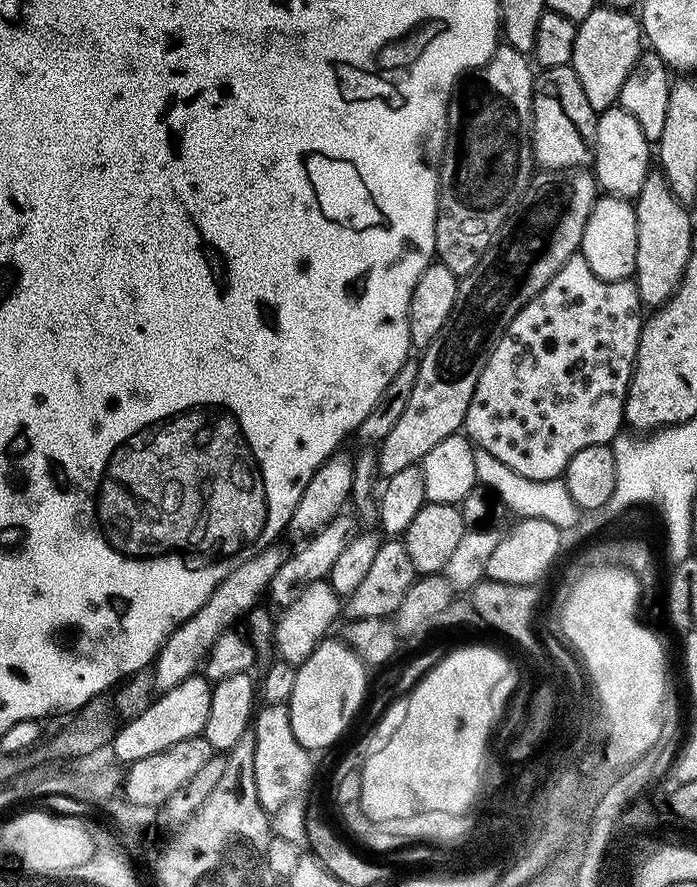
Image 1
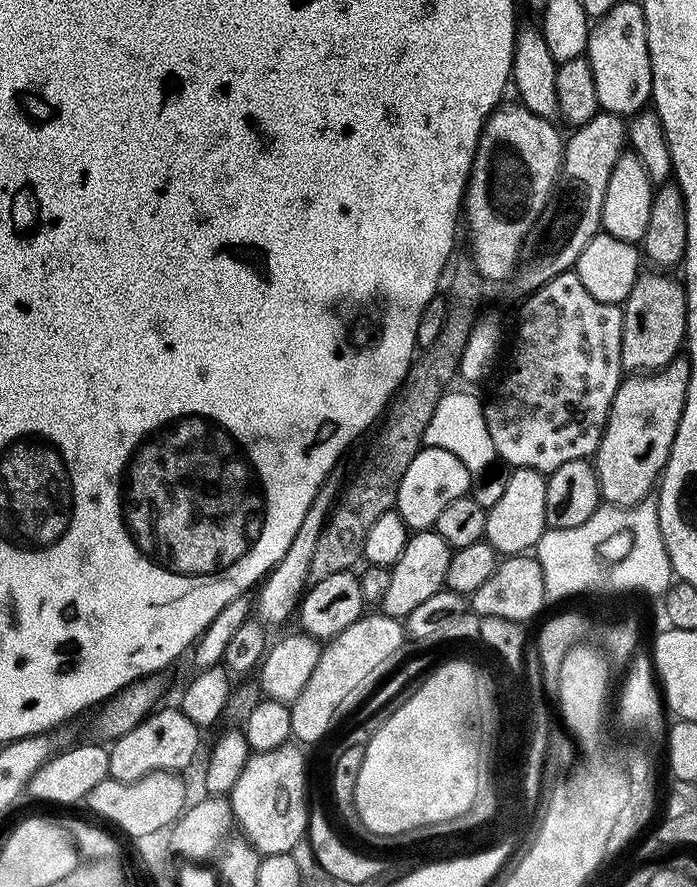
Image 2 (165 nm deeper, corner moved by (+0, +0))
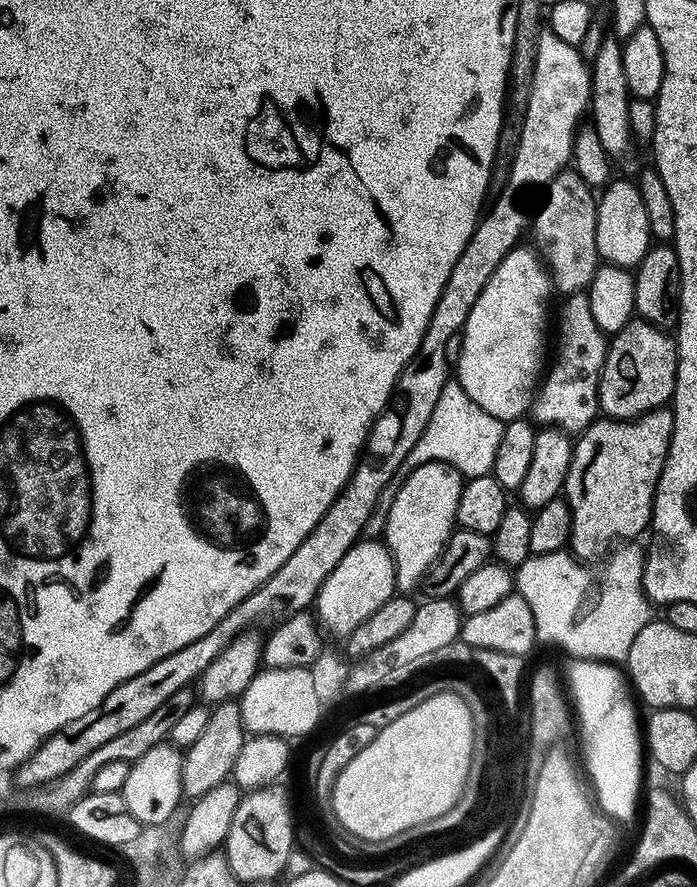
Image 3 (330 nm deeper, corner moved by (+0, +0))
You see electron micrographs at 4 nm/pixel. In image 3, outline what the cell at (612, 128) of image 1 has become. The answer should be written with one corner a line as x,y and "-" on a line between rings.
613,179
599,193
596,206
596,241
603,263
632,270
648,253
653,238
650,218
646,218
646,202
642,202
639,187
631,179
619,179

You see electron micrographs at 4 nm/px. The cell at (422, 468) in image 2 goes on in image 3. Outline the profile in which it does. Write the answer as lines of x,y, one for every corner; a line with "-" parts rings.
434,463
418,466
403,478
405,479
404,485
397,490
396,497
393,498
392,505
388,508
388,517
384,520
382,543
388,547
388,553
391,554
396,567
397,589
401,593
408,594
412,592
411,588
419,589
421,587
424,577
428,575
434,561
442,554
446,542
457,527
456,511
458,510
462,477
450,465

